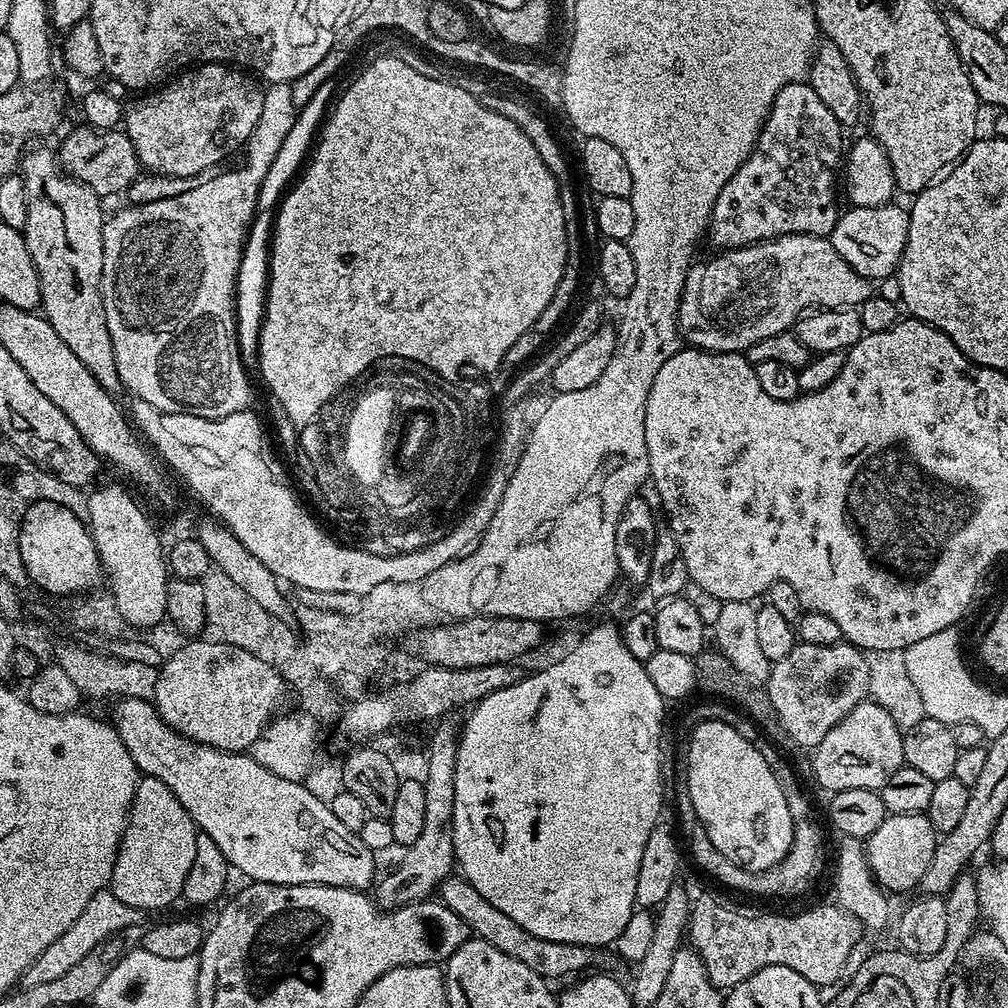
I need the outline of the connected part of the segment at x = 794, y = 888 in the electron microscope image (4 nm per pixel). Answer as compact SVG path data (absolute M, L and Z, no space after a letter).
M732 706L721 708L724 709L718 712L718 719L734 726L738 734L746 736L749 742L755 744L758 754L766 758L766 766L770 766L774 778L778 778L778 786L782 786L786 794L792 815L792 845L782 862L778 862L772 868L767 868L764 872L751 872L730 862L722 854L718 854L718 846L710 842L704 827L696 822L688 832L689 838L692 839L692 860L706 875L713 876L718 883L725 884L726 887L733 888L736 892L745 892L748 896L800 896L803 892L810 891L815 886L816 879L824 872L824 832L820 829L819 822L812 817L812 808L808 805L799 782L796 781L795 770L788 765L787 758L772 745L775 743L743 712Z

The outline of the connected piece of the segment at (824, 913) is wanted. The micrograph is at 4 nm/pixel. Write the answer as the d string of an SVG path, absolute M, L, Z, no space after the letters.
M704 892L692 900L686 940L704 963L710 983L721 990L733 988L766 966L790 966L811 984L825 986L843 977L846 958L861 943L860 932L860 921L835 902L808 908L797 916L783 916Z

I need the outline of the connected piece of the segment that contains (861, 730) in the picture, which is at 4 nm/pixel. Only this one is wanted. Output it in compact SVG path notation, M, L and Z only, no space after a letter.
M865 702L854 706L850 714L846 714L822 738L822 742L811 753L812 772L822 787L829 793L842 790L858 790L874 788L879 790L894 770L904 764L904 738L902 729L887 710L875 702Z

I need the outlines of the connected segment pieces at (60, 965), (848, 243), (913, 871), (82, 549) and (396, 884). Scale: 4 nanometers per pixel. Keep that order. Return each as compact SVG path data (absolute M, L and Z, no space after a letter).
M110 890L94 894L94 898L90 898L90 902L86 902L82 914L78 914L78 918L74 918L70 930L66 930L66 934L61 934L59 938L54 938L54 942L50 942L50 946L46 946L46 950L42 950L42 954L38 954L38 958L34 958L34 962L30 962L30 966L18 981L19 987L38 986L51 982L61 974L67 974L77 962L82 962L82 958L86 954L90 954L90 950L94 950L94 946L98 946L106 938L120 935L122 930L126 930L130 926L140 924L141 920L140 909L126 906L126 902L121 902Z
M896 202L882 205L852 206L849 212L841 211L836 217L836 225L830 237L834 250L870 282L879 282L893 275L899 269L900 259L908 237L908 212L900 209Z
M925 813L890 814L886 817L882 826L878 826L866 841L868 864L881 887L892 894L915 889L922 874L926 874L926 866L930 866L930 858L934 858L937 839L937 830Z
M39 500L28 505L22 522L22 558L24 559L24 574L29 581L37 584L37 589L55 588L67 590L75 588L85 582L90 582L95 577L101 577L100 555L96 543L92 540L91 531L83 520L79 520L66 506L58 502Z
M437 723L433 727L437 728L433 730L432 737L428 740L428 761L424 764L424 772L422 768L426 790L426 819L422 821L422 835L418 837L418 842L414 842L399 853L401 856L396 869L384 881L381 879L375 885L374 899L377 909L391 910L429 899L439 889L441 882L453 875L456 851L452 841L452 811L454 770L458 756L458 728L457 725L444 723Z

